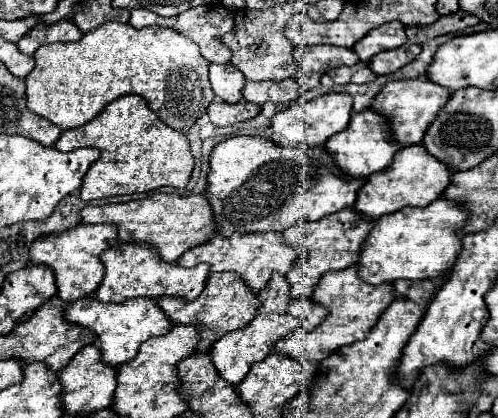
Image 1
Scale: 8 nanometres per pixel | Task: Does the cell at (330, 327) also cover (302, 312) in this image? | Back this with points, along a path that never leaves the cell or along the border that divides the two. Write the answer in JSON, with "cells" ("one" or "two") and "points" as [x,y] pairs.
{"cells":"two","points":[[272,353],[272,347],[281,338],[292,334],[296,329],[314,330],[327,317],[327,310],[320,304],[313,302],[310,298]]}

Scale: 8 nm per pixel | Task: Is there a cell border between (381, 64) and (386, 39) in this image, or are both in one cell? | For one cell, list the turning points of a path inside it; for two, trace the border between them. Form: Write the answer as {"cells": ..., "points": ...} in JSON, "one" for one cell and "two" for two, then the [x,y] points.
{"cells":"two","points":[[368,63],[372,57],[375,57],[375,54],[394,50],[408,41]]}

